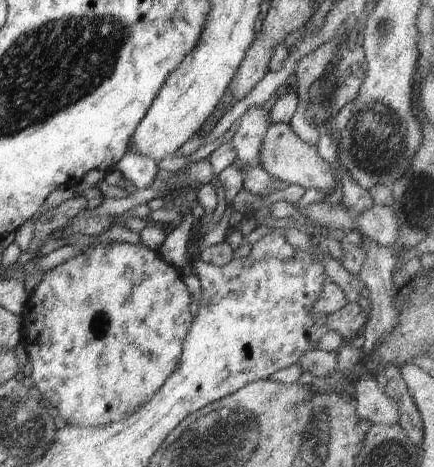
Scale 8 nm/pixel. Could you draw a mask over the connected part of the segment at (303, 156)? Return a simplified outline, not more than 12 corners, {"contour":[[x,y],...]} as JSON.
{"contour":[[270,123],[259,148],[267,174],[303,190],[334,192],[317,147],[290,124]]}

